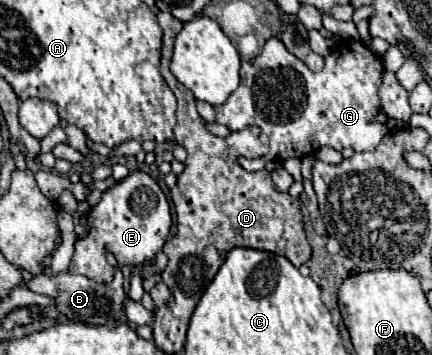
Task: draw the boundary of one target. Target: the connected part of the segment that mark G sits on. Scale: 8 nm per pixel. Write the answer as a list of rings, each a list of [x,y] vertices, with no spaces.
[[[271,37],[255,59],[241,63],[241,85],[223,105],[213,107],[215,123],[229,129],[255,125],[267,133],[267,155],[237,159],[245,171],[259,171],[267,161],[285,161],[289,157],[303,159],[315,155],[321,147],[333,147],[337,151],[343,151],[345,147],[369,151],[389,133],[383,123],[373,121],[381,109],[379,87],[383,73],[383,57],[361,41],[345,41],[327,55],[325,69],[313,73],[303,61],[289,53],[277,37]]]

